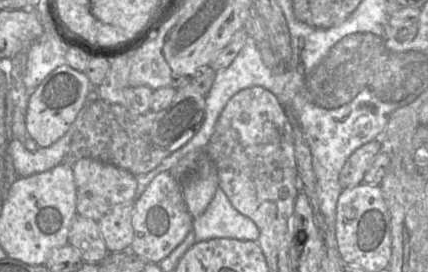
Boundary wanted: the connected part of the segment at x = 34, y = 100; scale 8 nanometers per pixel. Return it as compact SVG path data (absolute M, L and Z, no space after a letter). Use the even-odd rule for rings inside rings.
M67 63L59 66L46 76L29 97L25 116L27 136L41 148L52 145L68 131L90 99L100 98L87 75Z

